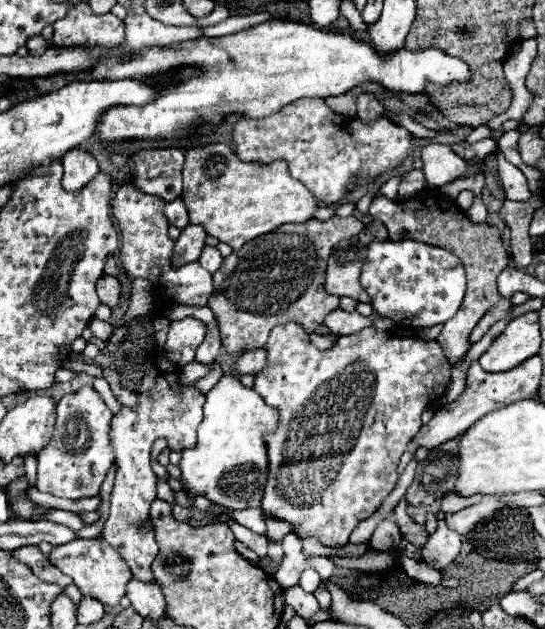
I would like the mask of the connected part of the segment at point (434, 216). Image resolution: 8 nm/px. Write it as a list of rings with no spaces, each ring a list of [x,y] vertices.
[[[429,189],[417,193],[415,197],[393,199],[393,201],[379,195],[371,203],[371,217],[381,221],[387,227],[389,241],[401,241],[401,239],[423,241],[429,245],[445,247],[447,251],[451,251],[453,255],[457,255],[461,259],[461,263],[465,267],[465,275],[467,275],[467,291],[465,291],[461,309],[443,325],[443,329],[437,337],[437,343],[441,345],[449,363],[453,365],[459,359],[463,359],[463,355],[471,347],[469,345],[471,329],[487,313],[487,309],[491,309],[501,299],[501,295],[497,291],[497,275],[509,265],[509,253],[505,249],[505,243],[503,243],[497,227],[493,227],[489,223],[473,223],[467,215],[461,215],[463,211],[457,207],[457,203],[453,203],[441,195],[435,205],[437,209],[433,209],[433,203],[429,203],[429,201],[435,197],[437,195]]]

